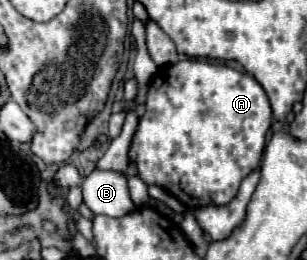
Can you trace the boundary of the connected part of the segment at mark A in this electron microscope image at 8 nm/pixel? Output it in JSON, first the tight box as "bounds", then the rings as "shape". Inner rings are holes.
{"bounds":[129,60,271,208],"shape":[[[181,60],[171,66],[161,66],[151,80],[145,114],[139,120],[131,142],[129,158],[137,162],[139,176],[145,184],[157,184],[175,196],[185,208],[201,208],[227,204],[235,198],[245,176],[259,168],[265,136],[271,126],[271,106],[261,84],[247,72],[239,72],[227,64],[207,60]]]}

